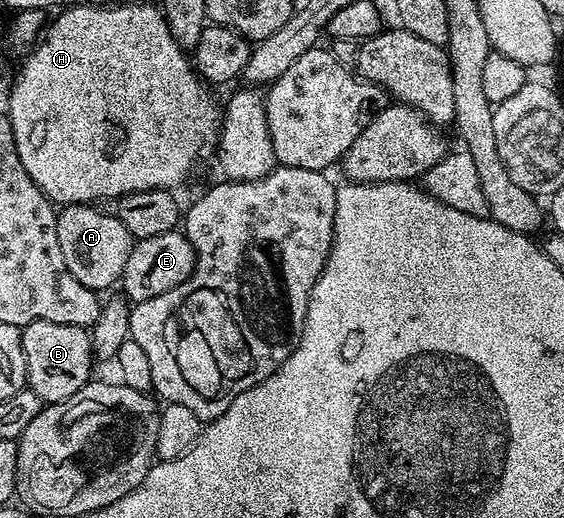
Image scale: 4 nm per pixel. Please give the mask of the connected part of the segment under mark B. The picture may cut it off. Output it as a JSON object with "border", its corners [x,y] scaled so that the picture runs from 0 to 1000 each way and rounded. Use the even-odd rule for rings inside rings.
{"border":[[[60,618],[37,635],[35,647],[50,712],[46,745],[67,763],[73,778],[90,780],[117,772],[165,728],[163,647],[151,631],[96,625],[89,618]]]}

